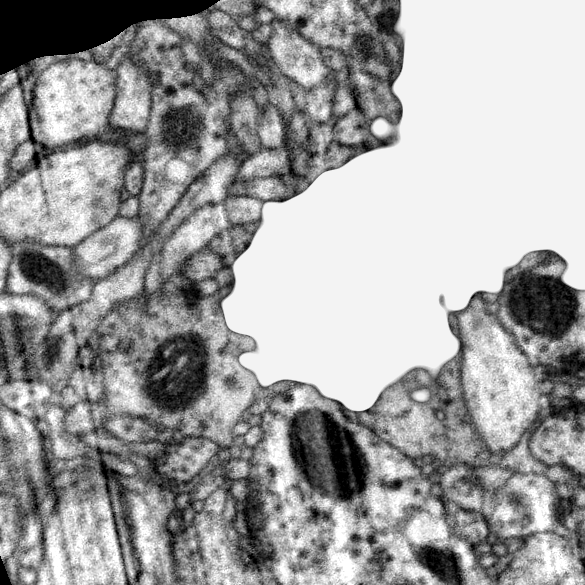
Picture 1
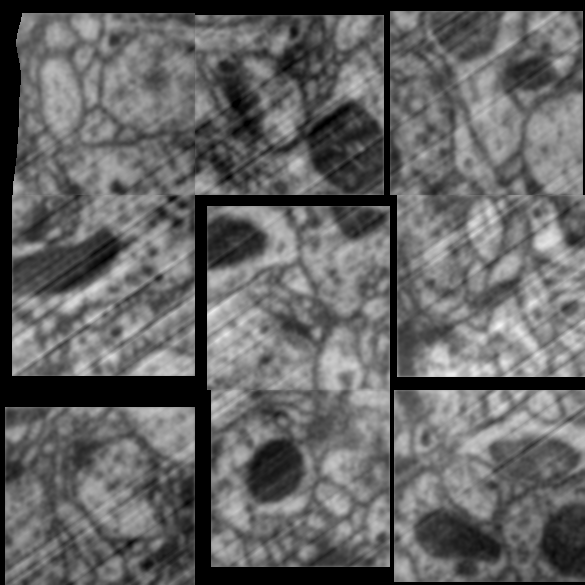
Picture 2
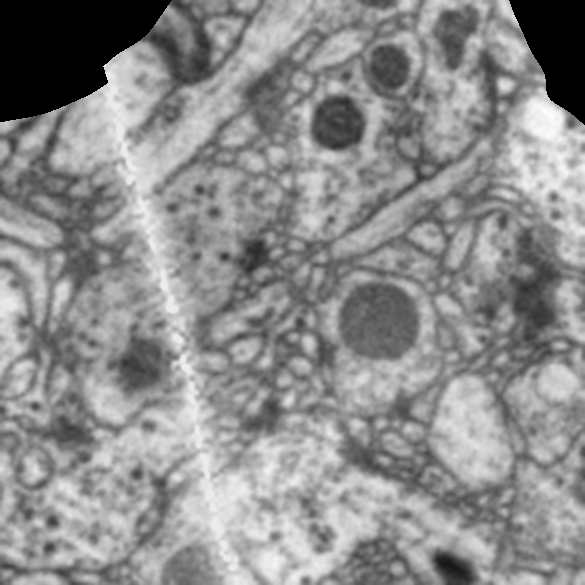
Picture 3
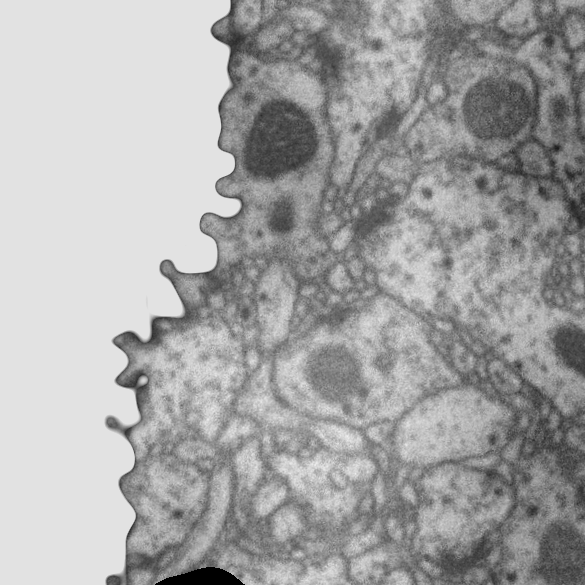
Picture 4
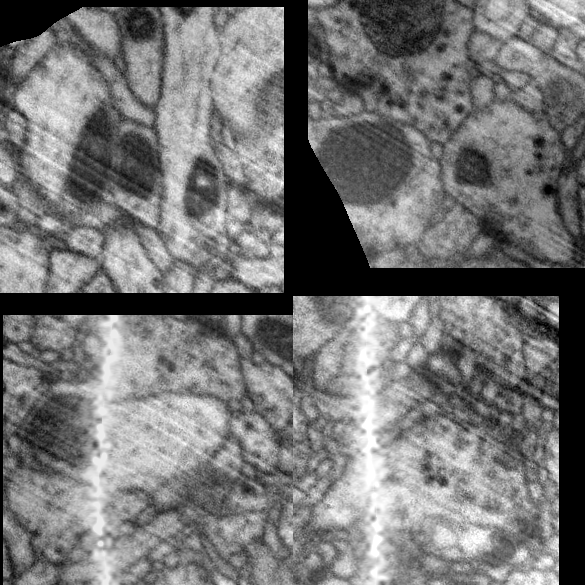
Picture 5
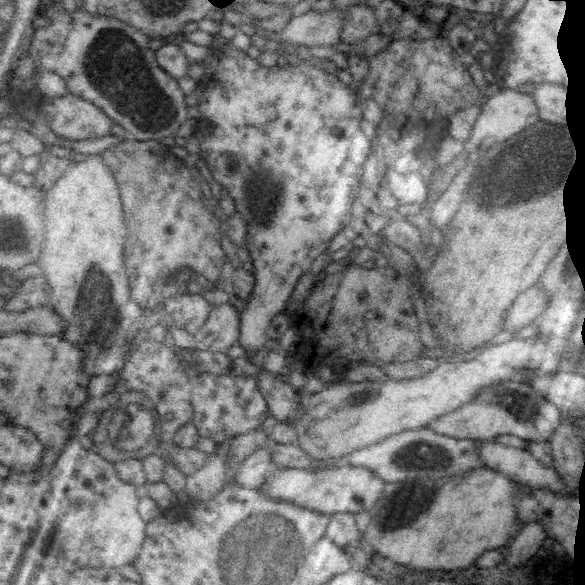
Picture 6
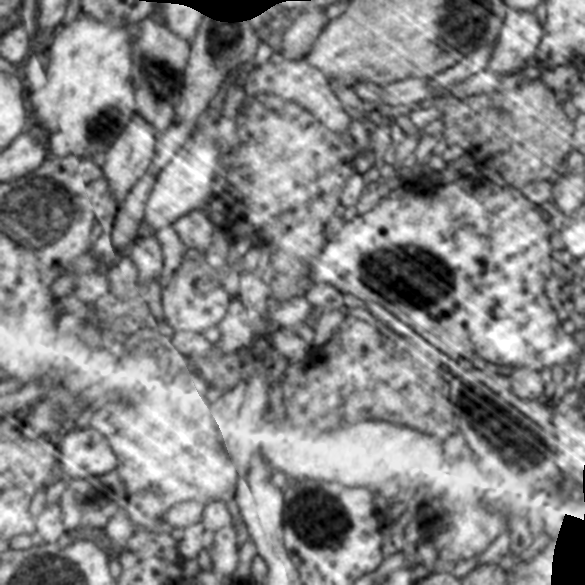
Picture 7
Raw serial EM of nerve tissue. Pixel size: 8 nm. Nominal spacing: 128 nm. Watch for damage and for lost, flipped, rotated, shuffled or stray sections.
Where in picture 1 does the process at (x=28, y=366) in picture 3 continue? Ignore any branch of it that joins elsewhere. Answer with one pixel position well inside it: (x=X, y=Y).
(x=30, y=398)

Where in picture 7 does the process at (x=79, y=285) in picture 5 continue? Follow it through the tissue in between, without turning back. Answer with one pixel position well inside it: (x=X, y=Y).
(x=25, y=154)

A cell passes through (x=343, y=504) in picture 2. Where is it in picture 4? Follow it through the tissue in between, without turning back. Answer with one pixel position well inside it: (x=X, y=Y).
(x=271, y=495)

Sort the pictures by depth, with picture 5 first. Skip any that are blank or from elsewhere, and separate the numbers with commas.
5, 6, 7, 1, 2, 4, 3

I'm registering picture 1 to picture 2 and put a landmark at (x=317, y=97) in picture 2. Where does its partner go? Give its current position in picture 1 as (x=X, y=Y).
(x=147, y=430)

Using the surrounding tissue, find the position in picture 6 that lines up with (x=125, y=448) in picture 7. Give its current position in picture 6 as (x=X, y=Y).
(x=32, y=420)

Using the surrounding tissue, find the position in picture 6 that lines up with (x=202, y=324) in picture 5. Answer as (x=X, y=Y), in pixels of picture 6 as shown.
(x=179, y=168)

